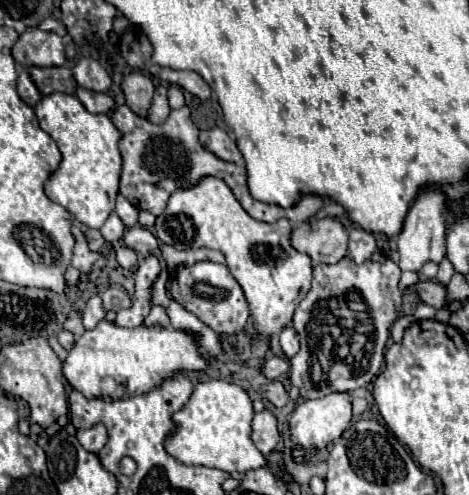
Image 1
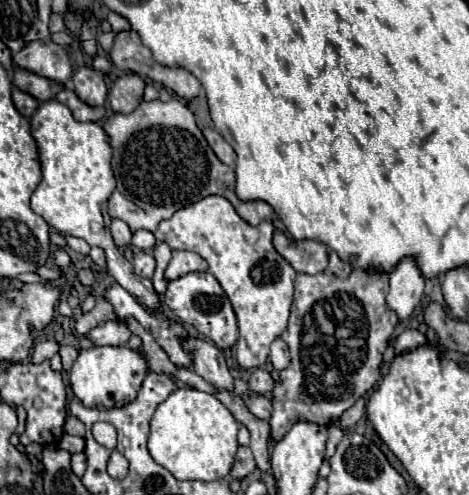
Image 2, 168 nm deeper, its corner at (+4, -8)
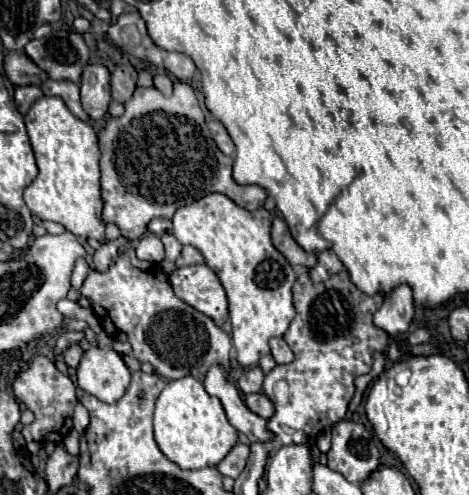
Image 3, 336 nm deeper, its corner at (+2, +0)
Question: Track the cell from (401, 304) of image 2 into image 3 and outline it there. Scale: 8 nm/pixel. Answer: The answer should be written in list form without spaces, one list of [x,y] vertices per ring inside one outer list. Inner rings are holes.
[[[401,284],[391,290],[389,296],[385,296],[383,306],[375,312],[375,326],[387,330],[391,336],[403,334],[409,328],[409,322],[415,314],[415,302],[413,302],[413,288],[407,284]]]

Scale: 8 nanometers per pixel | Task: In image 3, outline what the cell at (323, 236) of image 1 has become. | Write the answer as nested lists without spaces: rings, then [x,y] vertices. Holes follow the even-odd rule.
[[[275,216],[273,220],[273,228],[271,228],[271,238],[273,238],[273,244],[275,248],[293,264],[293,266],[305,266],[305,268],[313,268],[317,264],[317,256],[315,254],[309,254],[305,252],[291,236],[287,224],[283,218]]]

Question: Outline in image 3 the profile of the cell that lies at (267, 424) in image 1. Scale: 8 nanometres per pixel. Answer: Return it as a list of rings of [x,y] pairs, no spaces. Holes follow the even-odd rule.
[[[237,442],[237,444],[231,448],[231,452],[219,462],[217,470],[219,470],[223,476],[237,478],[237,476],[243,472],[243,468],[247,466],[247,460],[249,460],[249,446]]]

